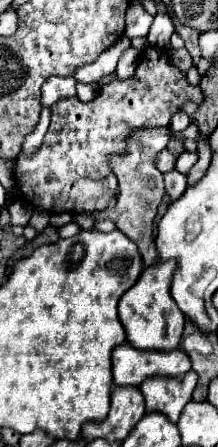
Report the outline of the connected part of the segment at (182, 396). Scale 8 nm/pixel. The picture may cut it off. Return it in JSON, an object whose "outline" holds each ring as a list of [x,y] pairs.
{"outline":[[[190,370],[180,378],[148,378],[140,384],[140,392],[146,402],[146,412],[160,412],[170,422],[178,422],[178,416],[186,402],[190,402],[198,378]]]}

